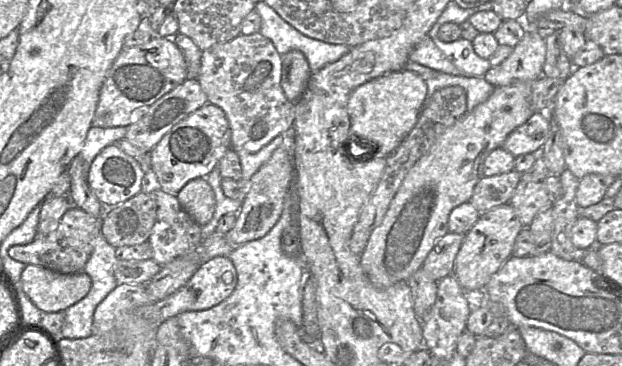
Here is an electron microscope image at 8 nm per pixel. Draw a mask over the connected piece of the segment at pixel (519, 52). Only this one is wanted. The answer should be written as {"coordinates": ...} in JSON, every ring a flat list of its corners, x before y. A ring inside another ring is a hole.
{"coordinates":[[527,28,512,54,501,64,491,67,483,78,491,85,508,86,520,81,534,81,543,75,546,59,545,35]]}

